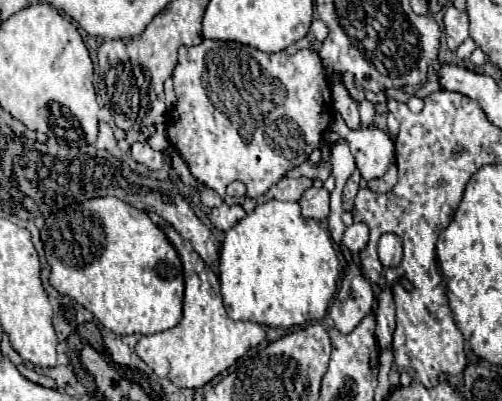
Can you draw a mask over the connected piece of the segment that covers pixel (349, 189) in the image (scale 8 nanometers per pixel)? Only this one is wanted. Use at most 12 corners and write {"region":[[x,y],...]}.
{"region":[[352,174],[344,186],[344,210],[352,210],[360,176]]}

